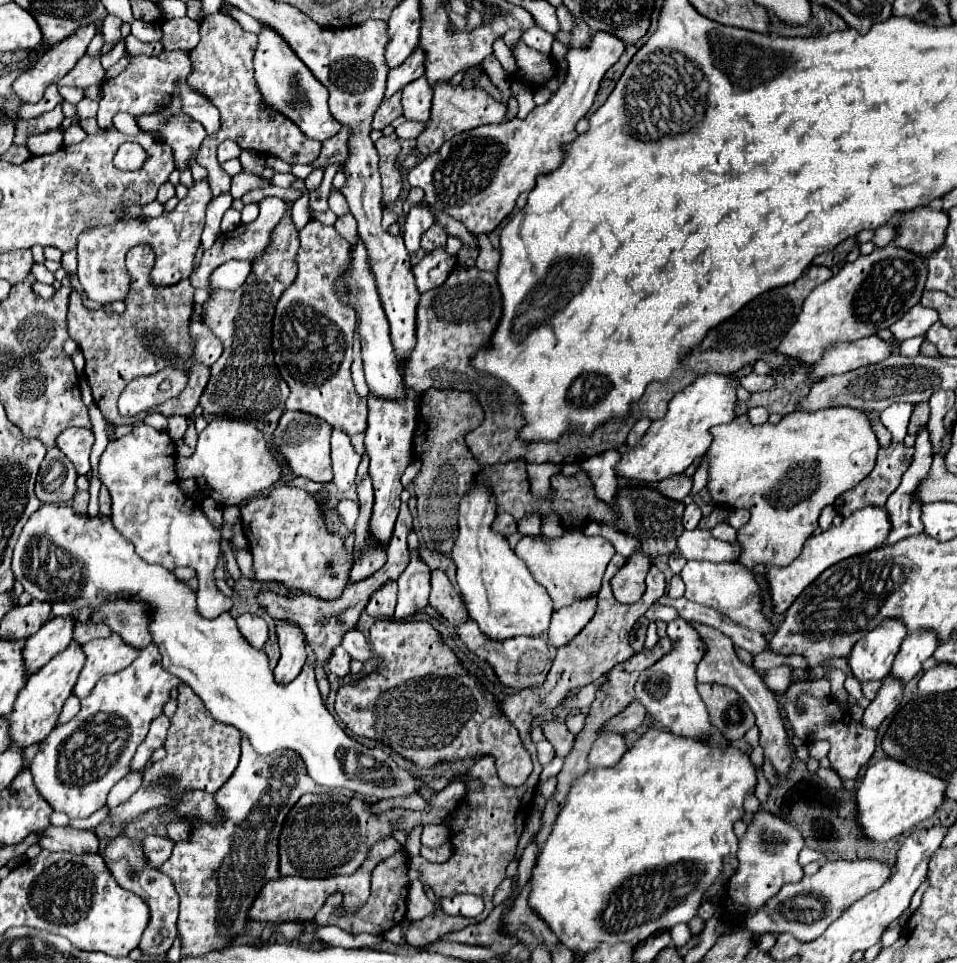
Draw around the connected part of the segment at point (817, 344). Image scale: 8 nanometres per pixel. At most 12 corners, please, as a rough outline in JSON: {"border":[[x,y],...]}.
{"border":[[887,245],[805,299],[777,353],[889,329],[919,303],[927,261]]}

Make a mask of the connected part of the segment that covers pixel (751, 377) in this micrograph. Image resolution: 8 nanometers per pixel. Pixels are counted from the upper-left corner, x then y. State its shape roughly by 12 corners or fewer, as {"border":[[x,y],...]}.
{"border":[[749,373],[739,385],[749,393],[773,389],[771,375]]}

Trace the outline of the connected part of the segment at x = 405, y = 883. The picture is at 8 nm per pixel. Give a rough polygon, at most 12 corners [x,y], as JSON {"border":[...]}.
{"border":[[405,849],[381,861],[371,895],[355,913],[337,915],[341,893],[315,915],[351,935],[381,935],[407,913]]}

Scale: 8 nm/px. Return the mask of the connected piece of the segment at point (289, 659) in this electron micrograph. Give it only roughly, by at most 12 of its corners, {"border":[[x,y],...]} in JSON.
{"border":[[287,621],[277,625],[281,659],[277,683],[291,683],[307,661],[305,635]]}

